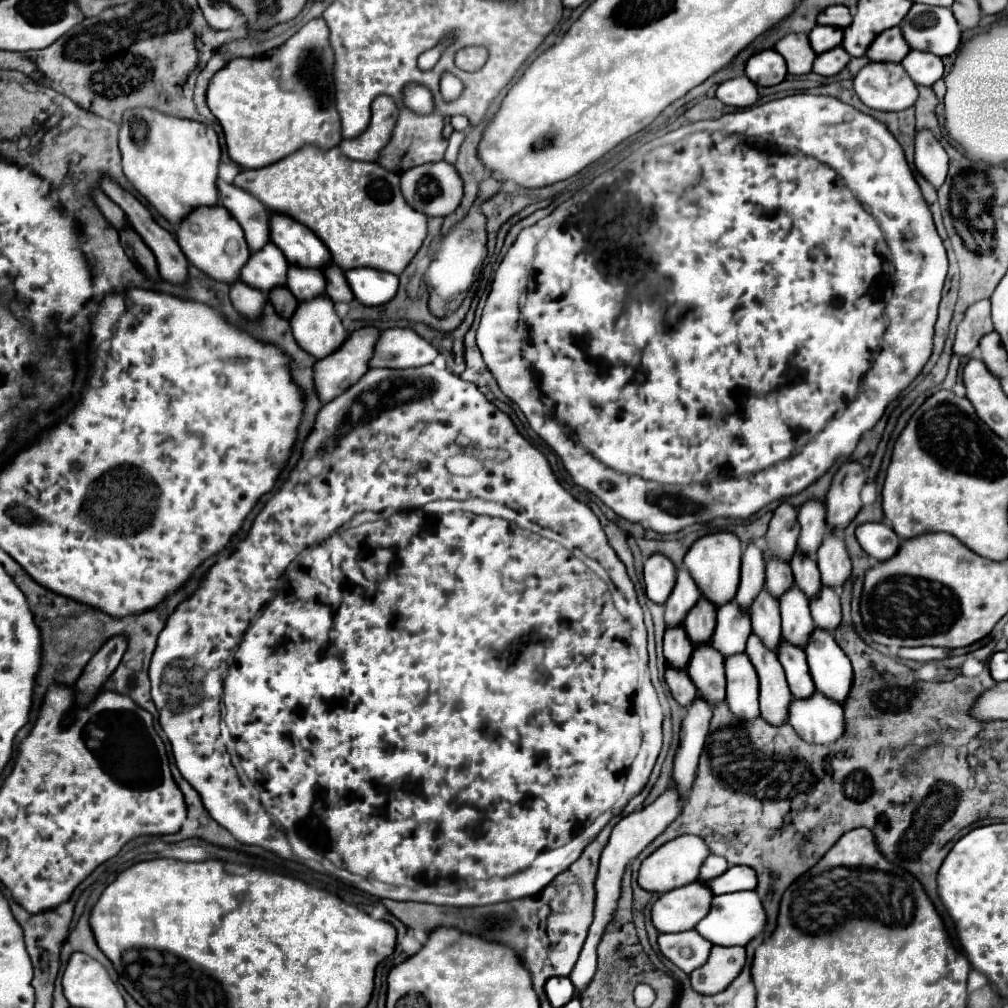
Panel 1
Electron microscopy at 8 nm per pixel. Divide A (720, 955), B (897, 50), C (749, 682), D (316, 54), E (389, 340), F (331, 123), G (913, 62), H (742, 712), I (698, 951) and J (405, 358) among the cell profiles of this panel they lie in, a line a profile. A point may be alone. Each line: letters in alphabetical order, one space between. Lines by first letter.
A
B
C H
D F
E J
G
I

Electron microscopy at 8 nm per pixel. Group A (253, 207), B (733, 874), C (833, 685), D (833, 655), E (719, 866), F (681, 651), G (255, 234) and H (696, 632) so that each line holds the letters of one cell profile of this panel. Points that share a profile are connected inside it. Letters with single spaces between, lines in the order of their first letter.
A G
B
C D
E
F
H

